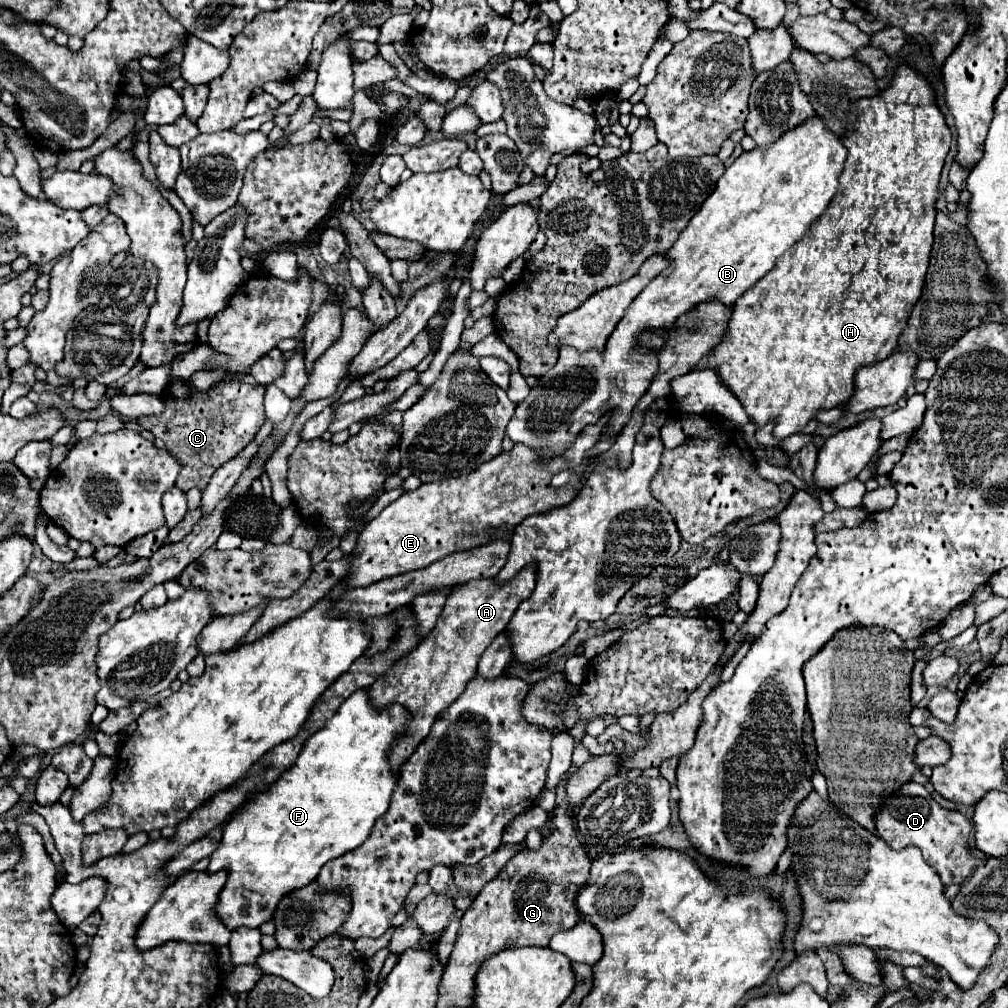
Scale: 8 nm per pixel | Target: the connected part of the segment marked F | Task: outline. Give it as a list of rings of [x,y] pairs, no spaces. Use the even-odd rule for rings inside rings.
[[[360,689],[354,697],[348,697],[342,703],[342,709],[338,709],[334,721],[330,721],[326,729],[320,729],[314,737],[306,739],[302,753],[290,769],[286,769],[262,793],[258,791],[256,797],[246,799],[242,809],[238,807],[236,813],[232,813],[230,823],[222,827],[224,837],[220,847],[212,853],[208,865],[208,871],[230,871],[216,905],[218,917],[228,929],[242,925],[260,927],[264,921],[270,921],[282,893],[308,885],[330,859],[360,847],[368,839],[374,823],[384,817],[390,807],[390,799],[400,777],[400,771],[394,771],[390,765],[390,753],[394,743],[406,735],[410,723],[412,713],[404,705],[394,703],[384,709],[374,709],[368,689]]]

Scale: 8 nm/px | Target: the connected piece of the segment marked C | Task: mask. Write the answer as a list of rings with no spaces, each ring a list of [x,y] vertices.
[[[172,379],[162,391],[164,411],[160,415],[138,417],[136,421],[162,439],[168,453],[182,461],[176,485],[182,491],[192,487],[204,489],[210,475],[228,459],[236,457],[264,425],[264,393],[266,385],[248,385],[244,381],[218,381],[208,391],[192,391],[186,381]]]

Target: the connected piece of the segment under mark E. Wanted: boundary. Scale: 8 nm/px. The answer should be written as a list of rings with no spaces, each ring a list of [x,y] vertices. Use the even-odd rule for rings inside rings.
[[[610,413],[594,425],[586,425],[568,449],[550,461],[544,457],[540,461],[540,455],[526,445],[514,445],[510,451],[482,463],[468,475],[426,483],[402,493],[362,529],[354,547],[362,557],[350,567],[350,587],[368,587],[380,579],[422,569],[454,551],[506,539],[528,515],[570,503],[576,495],[568,495],[568,485],[558,493],[550,479],[560,471],[580,467],[586,453],[602,441],[608,421]]]

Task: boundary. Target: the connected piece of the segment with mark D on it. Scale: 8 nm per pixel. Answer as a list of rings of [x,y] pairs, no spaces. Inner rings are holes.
[[[908,783],[894,791],[876,815],[876,829],[880,837],[896,851],[908,845],[918,847],[926,863],[936,869],[944,885],[962,885],[976,869],[976,855],[972,855],[972,849],[968,847],[972,821],[960,811],[940,807],[924,785]]]

